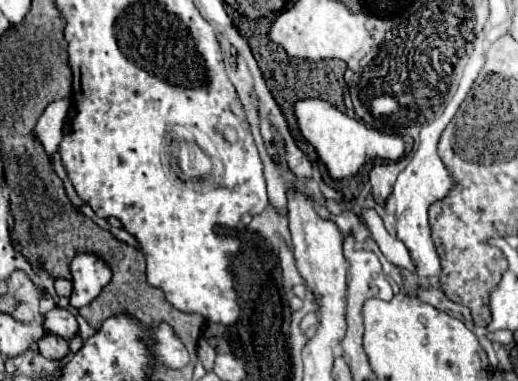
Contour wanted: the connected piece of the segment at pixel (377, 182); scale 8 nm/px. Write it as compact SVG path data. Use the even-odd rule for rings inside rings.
M396 162L374 165L369 174L372 194L377 203L386 202L392 194L392 184L401 169Z

